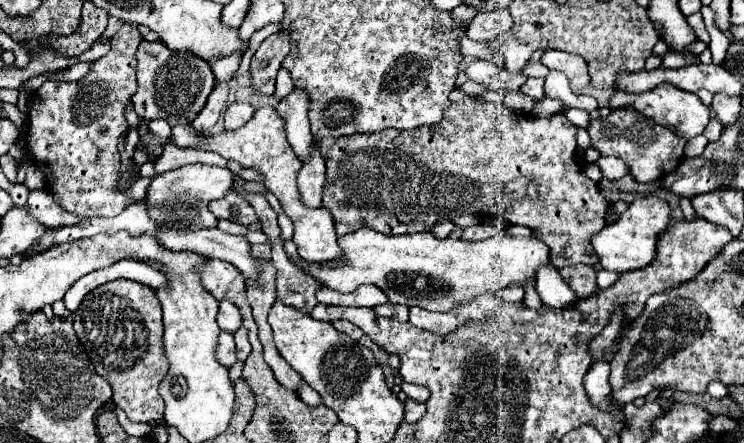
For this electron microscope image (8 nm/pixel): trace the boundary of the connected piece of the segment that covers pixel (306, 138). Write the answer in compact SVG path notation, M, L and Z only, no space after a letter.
M295 87L285 99L279 101L277 111L285 119L287 141L291 143L293 151L299 155L301 161L309 157L311 147L311 133L309 133L309 95Z

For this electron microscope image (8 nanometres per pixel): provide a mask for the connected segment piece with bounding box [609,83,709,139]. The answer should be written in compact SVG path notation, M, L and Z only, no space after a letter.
M661 83L655 89L649 89L645 93L629 93L629 91L621 91L617 89L613 93L613 97L609 99L609 109L617 111L623 107L633 107L637 113L655 119L655 123L661 123L665 127L669 127L671 131L675 131L677 135L685 137L685 139L693 139L695 135L703 133L703 129L709 123L709 109L699 101L699 97L695 93L685 93L669 83Z

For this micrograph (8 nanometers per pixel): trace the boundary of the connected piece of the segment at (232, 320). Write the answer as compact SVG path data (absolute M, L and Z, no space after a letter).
M229 299L221 301L219 303L219 315L217 315L217 323L221 329L227 329L227 331L237 331L241 327L241 313L237 307L233 307L235 303L231 303Z

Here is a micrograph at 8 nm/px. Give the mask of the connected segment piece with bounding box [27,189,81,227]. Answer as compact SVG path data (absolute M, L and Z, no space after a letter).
M45 189L31 191L27 203L29 203L31 219L37 219L37 221L45 223L45 227L55 227L55 225L81 221L81 217L69 215L65 209L61 209Z

